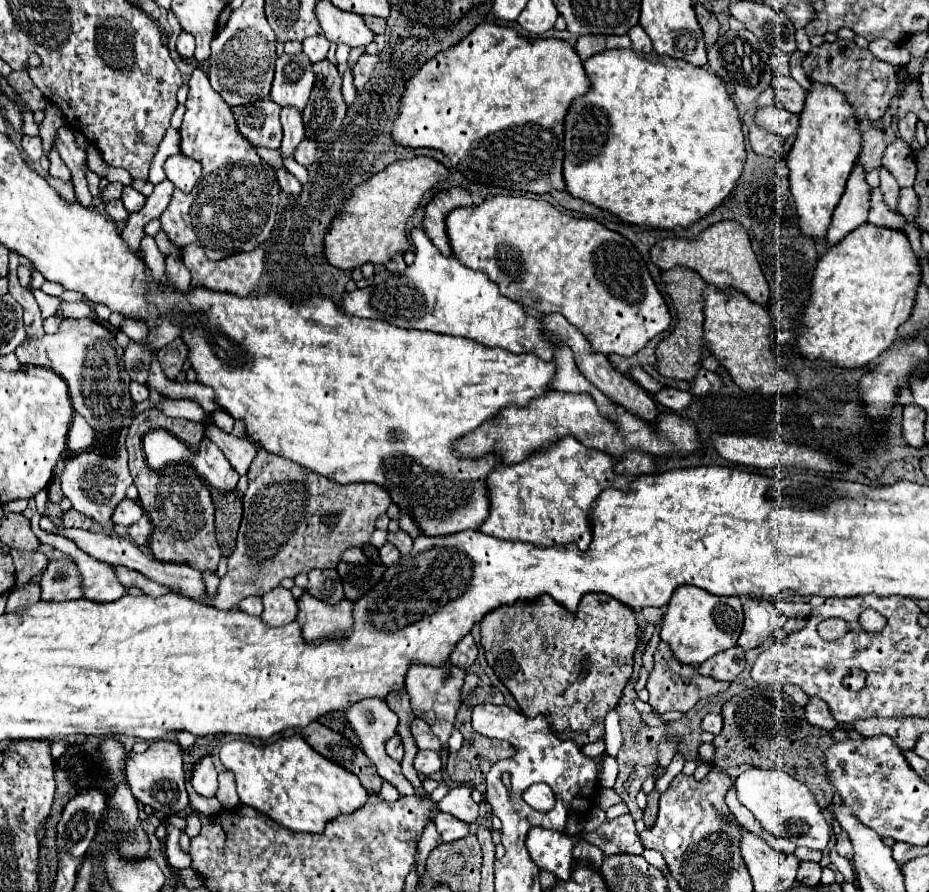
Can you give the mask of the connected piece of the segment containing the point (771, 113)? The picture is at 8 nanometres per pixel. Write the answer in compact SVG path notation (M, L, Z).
M771 105L771 107L759 107L755 113L755 123L781 139L791 137L799 127L799 115L785 111L783 107Z

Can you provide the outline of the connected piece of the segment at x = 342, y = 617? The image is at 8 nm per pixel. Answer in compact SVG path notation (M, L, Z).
M303 591L303 595L297 599L297 621L303 627L305 641L339 637L347 633L353 623L351 607L353 603L347 599L343 599L343 603L337 603L335 607L329 607L327 603L321 603Z

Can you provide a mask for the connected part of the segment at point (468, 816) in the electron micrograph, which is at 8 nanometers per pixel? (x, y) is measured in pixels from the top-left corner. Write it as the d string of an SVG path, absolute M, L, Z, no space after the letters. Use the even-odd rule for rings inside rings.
M463 785L451 787L449 793L437 805L439 805L439 811L449 813L449 815L453 815L465 823L475 821L479 815L479 809L471 797L471 789L463 787Z

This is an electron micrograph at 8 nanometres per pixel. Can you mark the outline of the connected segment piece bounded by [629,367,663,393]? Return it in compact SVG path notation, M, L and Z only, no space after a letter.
M633 367L633 369L629 371L629 375L631 375L631 379L635 379L647 393L657 393L659 389L663 389L663 385L661 385L659 381L655 381L653 377L649 377L641 367Z

